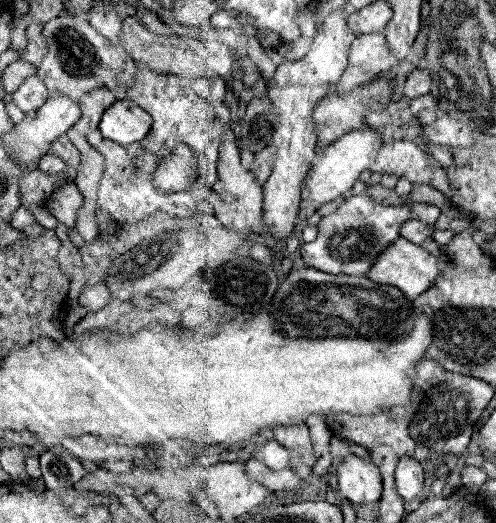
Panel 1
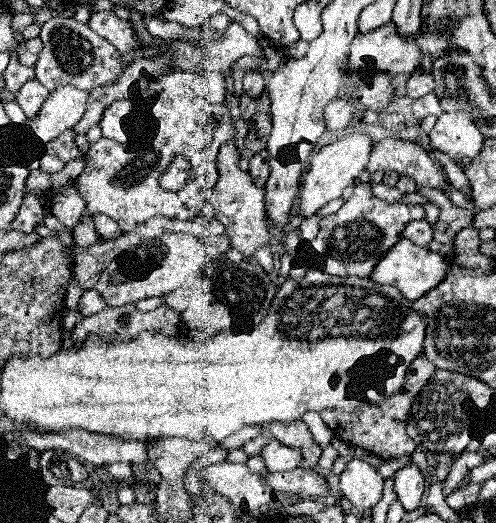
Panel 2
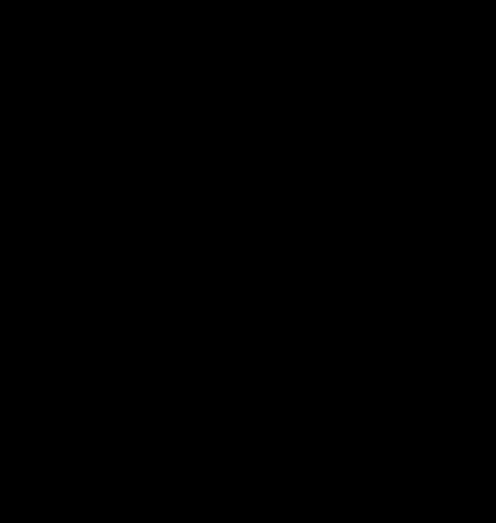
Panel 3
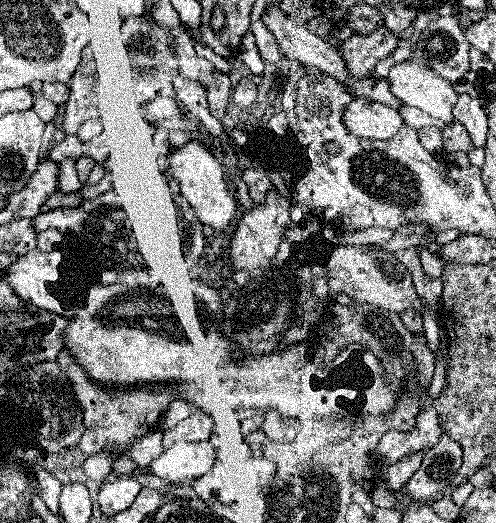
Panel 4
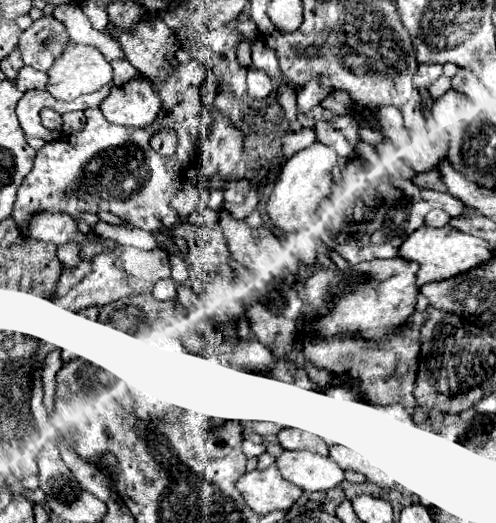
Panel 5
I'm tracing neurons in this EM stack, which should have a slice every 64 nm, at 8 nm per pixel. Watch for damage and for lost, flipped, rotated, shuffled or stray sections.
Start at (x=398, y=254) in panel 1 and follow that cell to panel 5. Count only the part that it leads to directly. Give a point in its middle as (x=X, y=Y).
(x=445, y=251)

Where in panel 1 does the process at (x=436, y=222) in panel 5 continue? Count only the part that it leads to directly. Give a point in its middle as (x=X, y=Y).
(x=414, y=230)

